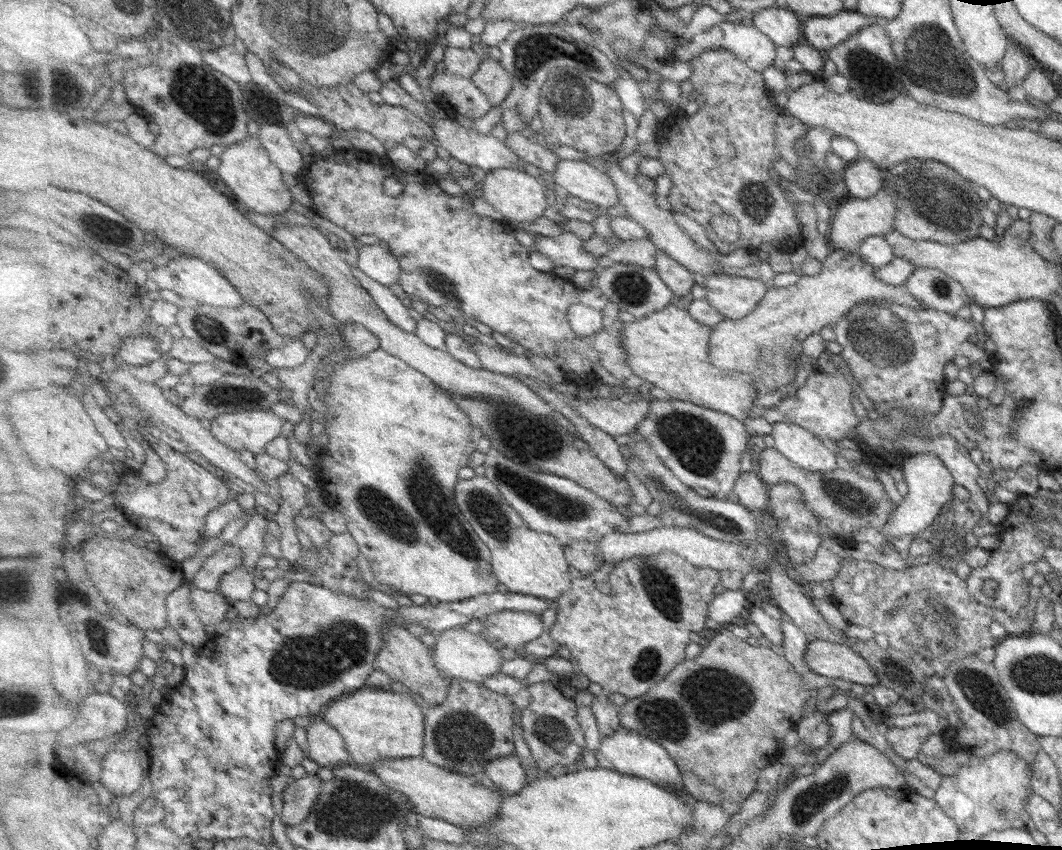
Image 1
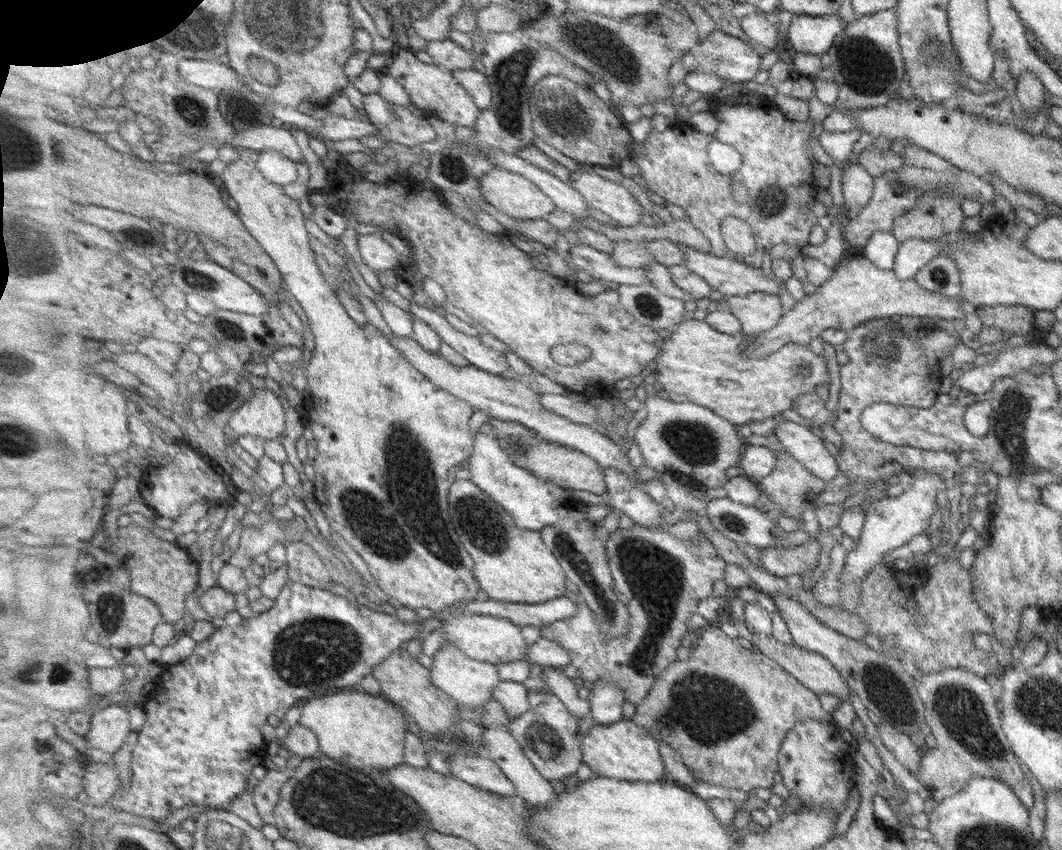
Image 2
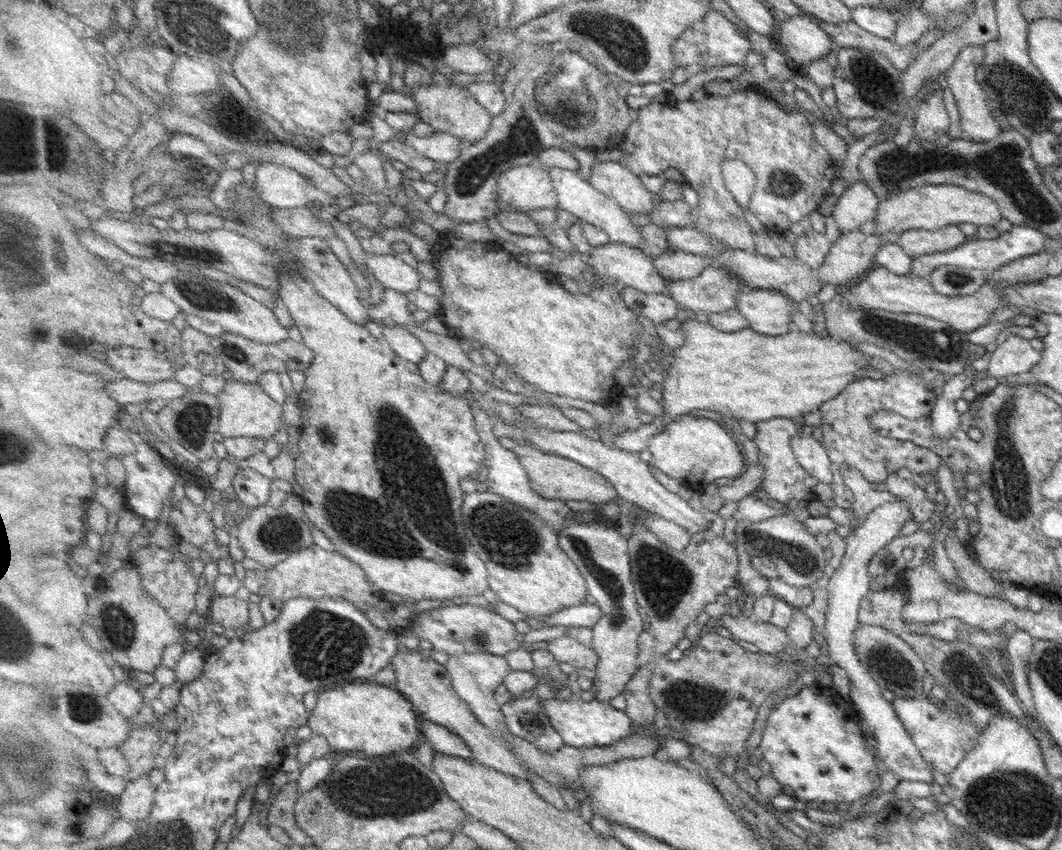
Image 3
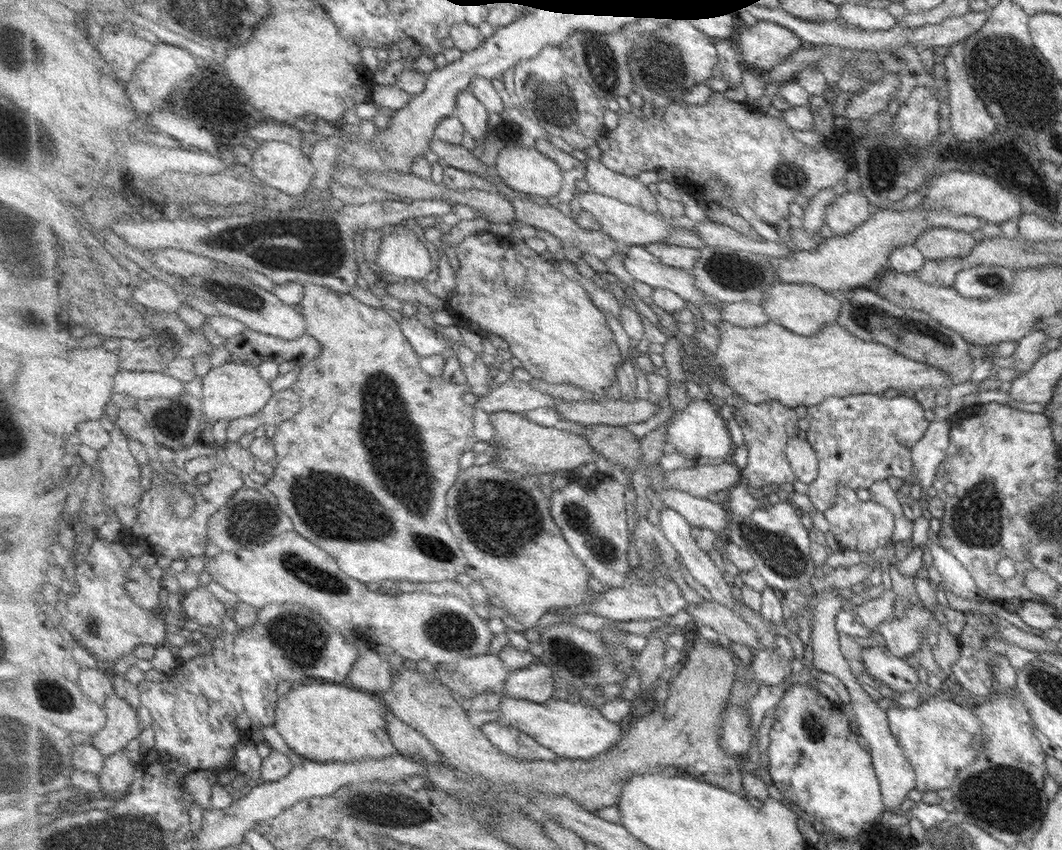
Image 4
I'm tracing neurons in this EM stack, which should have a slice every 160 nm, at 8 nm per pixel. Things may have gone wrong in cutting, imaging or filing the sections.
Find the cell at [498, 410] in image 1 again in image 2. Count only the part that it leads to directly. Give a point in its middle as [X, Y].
[562, 465]

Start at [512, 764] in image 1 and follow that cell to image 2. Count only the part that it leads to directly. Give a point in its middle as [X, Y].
[476, 770]

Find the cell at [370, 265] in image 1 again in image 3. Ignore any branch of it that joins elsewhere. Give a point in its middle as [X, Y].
[394, 275]

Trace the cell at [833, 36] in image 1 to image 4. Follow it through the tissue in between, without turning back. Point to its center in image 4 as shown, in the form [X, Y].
[763, 46]

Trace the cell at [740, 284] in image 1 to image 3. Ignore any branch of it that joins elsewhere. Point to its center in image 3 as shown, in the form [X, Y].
[769, 313]

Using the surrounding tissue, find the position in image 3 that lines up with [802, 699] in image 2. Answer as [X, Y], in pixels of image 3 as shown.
[802, 681]

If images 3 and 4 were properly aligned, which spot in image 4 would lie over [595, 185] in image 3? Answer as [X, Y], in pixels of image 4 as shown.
[585, 181]

